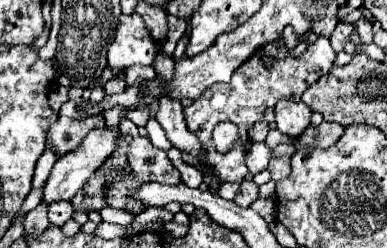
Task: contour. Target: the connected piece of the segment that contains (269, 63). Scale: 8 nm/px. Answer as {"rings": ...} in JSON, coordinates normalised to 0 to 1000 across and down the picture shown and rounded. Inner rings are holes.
{"rings":[[[845,149],[819,157],[809,181],[798,181],[788,198],[788,214],[773,238],[747,230],[747,206],[731,190],[731,165],[700,173],[695,190],[680,190],[674,206],[664,206],[643,246],[633,246],[633,262],[623,262],[592,335],[556,335],[545,343],[509,407],[499,407],[499,423],[478,431],[478,488],[494,536],[504,536],[535,617],[535,673],[514,665],[509,681],[556,681],[561,714],[571,730],[628,730],[628,714],[643,698],[638,665],[633,665],[633,609],[623,593],[623,577],[638,560],[638,528],[654,512],[654,496],[680,488],[680,448],[690,431],[711,431],[711,415],[721,399],[757,399],[757,407],[778,407],[783,367],[809,343],[829,302],[840,302],[866,246],[866,206],[850,173]],[[576,488],[597,488],[618,512],[618,544],[623,544],[623,577],[612,577],[612,593],[581,625],[561,625],[550,609],[550,569],[545,569],[545,528],[556,520],[556,504],[576,496]]]}

